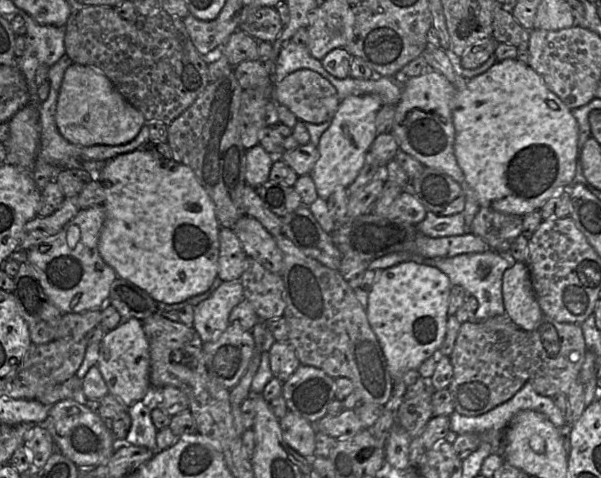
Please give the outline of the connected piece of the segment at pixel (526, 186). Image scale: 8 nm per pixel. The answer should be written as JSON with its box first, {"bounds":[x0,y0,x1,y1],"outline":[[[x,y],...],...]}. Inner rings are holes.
{"bounds":[420,45,579,216],"outline":[[[427,45],[420,55],[431,69],[443,74],[455,87],[452,122],[455,128],[454,154],[467,184],[474,190],[480,207],[524,216],[574,181],[579,126],[569,109],[529,65],[517,59],[496,62],[486,72],[471,79],[458,75],[442,48]]]}

